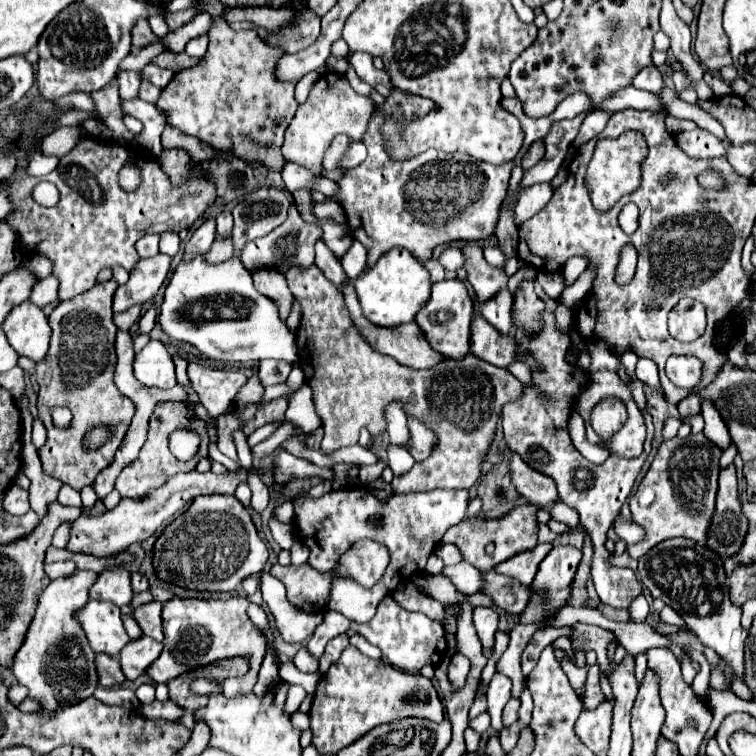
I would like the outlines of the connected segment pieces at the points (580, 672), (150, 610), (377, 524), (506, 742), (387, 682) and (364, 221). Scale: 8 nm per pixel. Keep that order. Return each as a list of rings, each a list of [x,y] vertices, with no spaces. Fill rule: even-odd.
[[[567,655],[561,662],[561,667],[566,673],[572,688],[579,698],[582,699],[589,666],[586,664],[583,667],[578,667],[574,664],[572,658]]]
[[[160,601],[146,603],[146,605],[142,605],[142,607],[138,607],[134,611],[134,619],[140,625],[142,633],[148,635],[148,637],[152,637],[152,639],[156,639],[156,641],[162,641],[164,639],[160,611],[162,611],[162,603]]]
[[[356,487],[328,491],[322,497],[300,493],[292,499],[292,503],[296,507],[298,537],[308,545],[308,563],[318,571],[334,571],[340,557],[358,539],[374,539],[390,549],[390,565],[374,587],[365,589],[349,578],[335,578],[332,582],[326,609],[338,611],[352,621],[364,623],[374,617],[374,605],[378,605],[382,597],[390,595],[400,581],[412,577],[416,571],[424,571],[428,557],[433,553],[434,547],[440,544],[444,533],[464,519],[466,507],[470,503],[470,493],[468,489],[434,489],[428,493],[394,495],[390,501],[382,503],[366,489]]]
[[[518,721],[512,723],[512,725],[508,725],[508,727],[504,727],[504,729],[500,731],[500,743],[502,743],[502,747],[504,747],[506,751],[510,751],[510,749],[516,745],[518,735],[520,735],[520,723],[518,723]]]
[[[350,645],[342,651],[340,659],[328,669],[328,673],[320,679],[320,683],[316,687],[312,709],[310,709],[310,729],[314,733],[312,745],[320,753],[338,753],[342,747],[354,743],[356,739],[360,739],[374,727],[392,723],[398,719],[406,719],[406,717],[424,717],[424,719],[436,721],[436,723],[440,723],[444,719],[444,709],[442,709],[442,703],[438,699],[438,693],[436,693],[436,687],[432,685],[432,681],[422,675],[398,671],[392,665],[388,665],[388,661],[384,661],[384,659],[370,659],[370,657],[362,655],[354,645]]]
[[[392,89],[392,93],[386,97],[386,103],[374,107],[368,129],[362,137],[364,145],[368,147],[366,161],[360,163],[356,169],[346,171],[344,177],[336,181],[338,191],[332,195],[332,199],[338,201],[340,207],[346,211],[352,237],[358,241],[362,239],[360,243],[368,249],[368,267],[372,267],[392,247],[404,247],[418,261],[426,263],[430,259],[430,253],[438,245],[490,237],[498,221],[500,203],[508,193],[510,169],[514,165],[520,165],[522,157],[534,141],[548,135],[552,123],[576,117],[582,111],[590,111],[592,105],[588,105],[588,97],[584,97],[582,93],[574,93],[556,107],[552,117],[530,119],[524,117],[524,111],[520,109],[520,101],[516,97],[504,97],[504,109],[520,117],[524,143],[520,153],[502,165],[490,165],[472,157],[448,157],[448,153],[440,153],[436,149],[428,149],[426,153],[420,153],[410,161],[392,161],[384,149],[380,135],[380,123],[384,123],[382,119],[386,115],[396,117],[398,121],[420,119],[430,109],[430,99]]]

